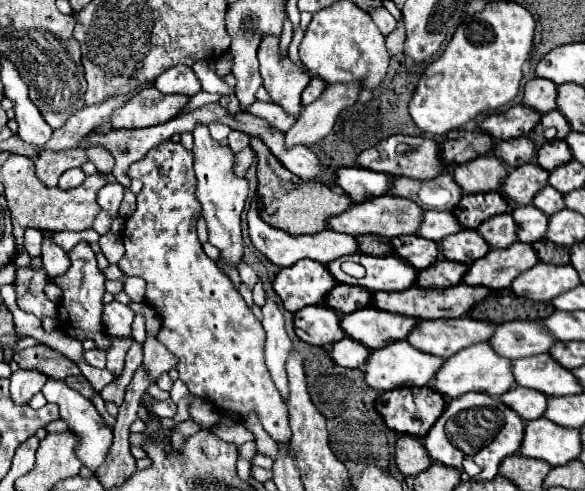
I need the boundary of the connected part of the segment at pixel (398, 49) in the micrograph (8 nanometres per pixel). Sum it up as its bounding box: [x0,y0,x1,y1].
[387,20,403,56]

